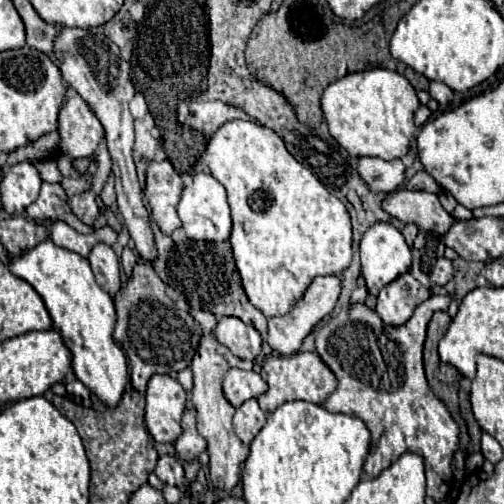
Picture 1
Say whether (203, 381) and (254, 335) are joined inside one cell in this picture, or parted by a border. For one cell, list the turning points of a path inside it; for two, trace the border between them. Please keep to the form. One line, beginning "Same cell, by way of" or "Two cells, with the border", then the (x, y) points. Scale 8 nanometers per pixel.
Two cells, with the border (213, 335), (234, 356), (251, 363)

